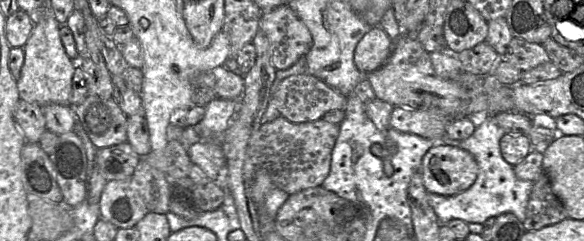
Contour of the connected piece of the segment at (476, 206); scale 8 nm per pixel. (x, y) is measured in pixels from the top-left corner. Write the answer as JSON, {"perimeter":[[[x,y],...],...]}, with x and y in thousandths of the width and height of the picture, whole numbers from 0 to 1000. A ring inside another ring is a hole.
{"perimeter":[[[825,481],[817,494],[813,539],[801,573],[776,581],[760,556],[755,568],[755,585],[748,589],[786,610],[805,631],[818,685],[818,722],[813,755],[795,797],[779,813],[731,801],[731,834],[755,929],[762,929],[774,909],[789,909],[800,929],[827,929],[836,905],[868,880],[878,884],[896,925],[914,755],[889,743],[882,726],[878,689],[861,660],[854,585],[865,552],[866,544],[849,515],[842,481]]]}

